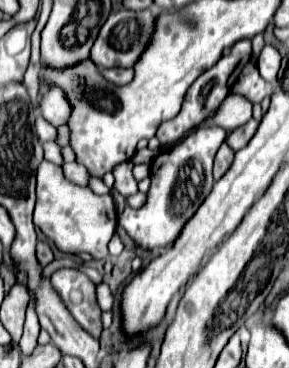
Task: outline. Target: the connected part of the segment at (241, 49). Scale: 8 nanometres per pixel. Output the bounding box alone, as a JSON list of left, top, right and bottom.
[156,40,252,144]

